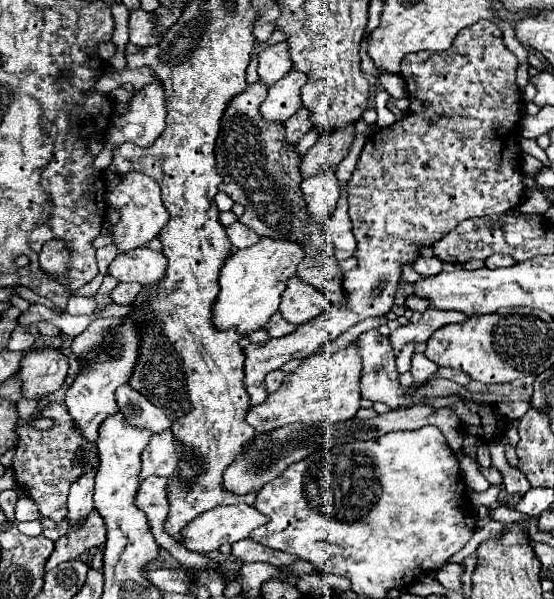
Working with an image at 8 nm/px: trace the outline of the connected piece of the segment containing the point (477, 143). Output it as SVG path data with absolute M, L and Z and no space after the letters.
M488 19L462 29L452 47L442 53L410 53L402 59L400 75L406 81L412 117L400 119L366 139L356 171L348 183L348 215L354 227L358 265L342 277L342 291L346 299L342 305L330 303L322 315L298 325L296 331L286 337L270 339L264 345L248 339L242 341L242 353L246 357L242 383L248 391L252 407L260 405L268 397L264 377L270 371L280 369L290 359L312 355L324 343L334 341L366 317L386 315L394 305L394 293L402 267L412 265L422 247L430 247L464 219L506 213L522 203L526 185L522 181L522 151L518 137L520 119L524 117L524 97L516 83L516 67L518 61L506 49L500 27Z

